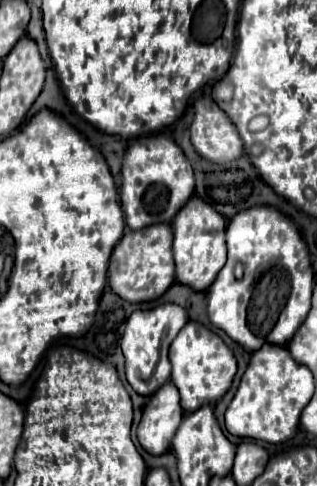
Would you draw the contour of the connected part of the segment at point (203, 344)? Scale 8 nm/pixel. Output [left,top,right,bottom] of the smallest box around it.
[170,321,236,413]

